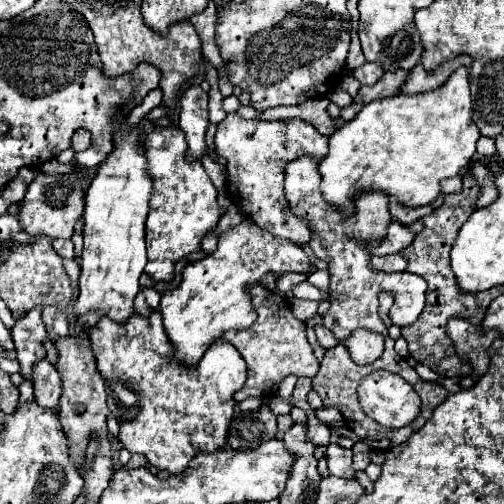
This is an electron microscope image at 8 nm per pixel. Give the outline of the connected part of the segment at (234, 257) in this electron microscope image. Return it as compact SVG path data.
M242 222L220 234L218 250L188 264L182 272L180 286L164 292L160 298L160 314L176 360L194 368L210 344L222 338L224 332L246 330L252 326L256 312L250 304L246 284L258 282L268 272L284 276L288 272L306 274L308 270L310 258L300 246L290 244L284 238L274 238L272 234L256 228L252 222Z

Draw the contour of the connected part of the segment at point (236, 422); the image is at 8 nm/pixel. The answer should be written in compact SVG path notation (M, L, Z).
M268 406L254 412L236 412L228 432L230 448L256 448L276 434L276 416Z

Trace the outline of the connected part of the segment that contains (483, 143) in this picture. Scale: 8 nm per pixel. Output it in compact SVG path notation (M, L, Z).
M482 136L482 138L478 140L478 154L480 154L482 158L492 158L492 156L496 154L496 144L494 144L494 140Z

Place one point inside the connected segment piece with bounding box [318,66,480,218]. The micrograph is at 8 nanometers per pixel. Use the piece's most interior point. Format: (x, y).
(404, 146)

